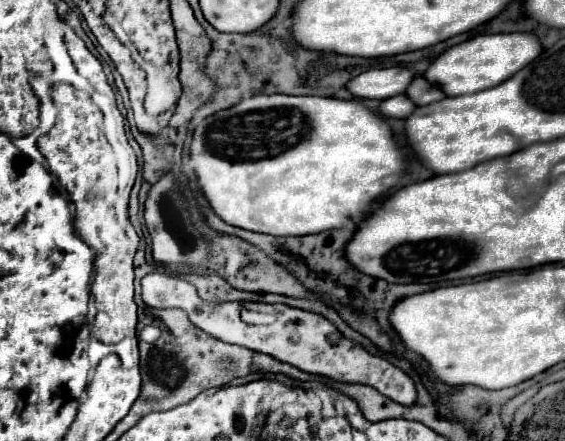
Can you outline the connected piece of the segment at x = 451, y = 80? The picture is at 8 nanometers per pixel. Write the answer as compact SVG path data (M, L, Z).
M528 33L478 35L440 53L424 71L424 77L426 81L430 81L430 85L438 85L438 89L442 89L450 97L478 93L488 87L496 87L508 77L512 77L512 73L518 73L524 65L534 61L540 55L540 51L542 47L538 39Z

